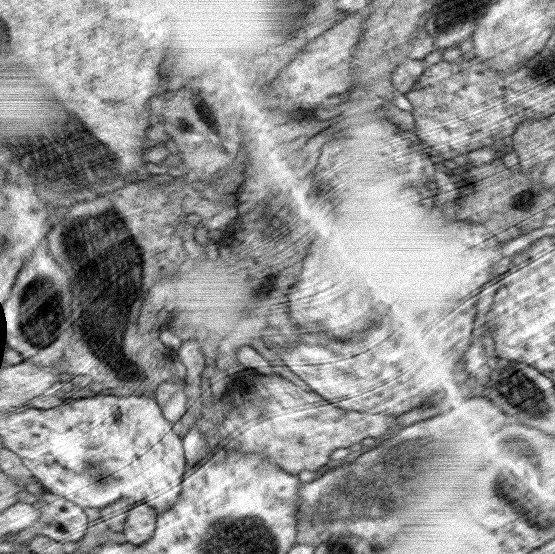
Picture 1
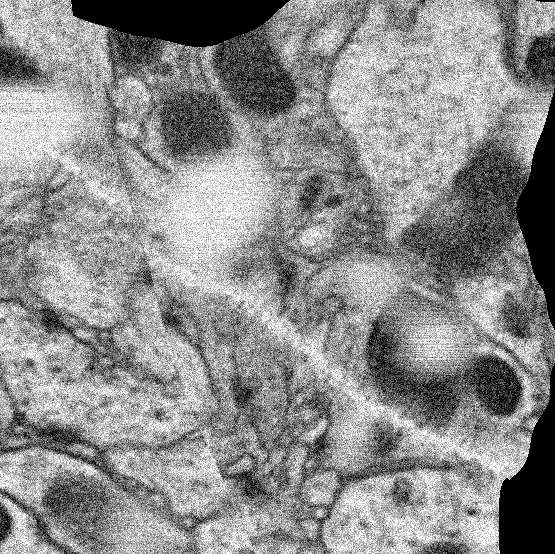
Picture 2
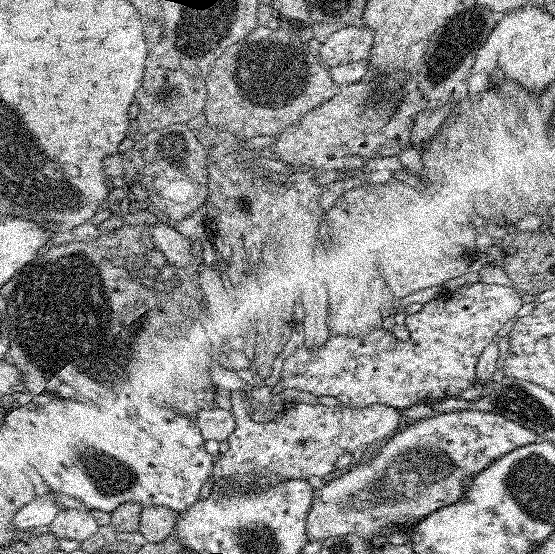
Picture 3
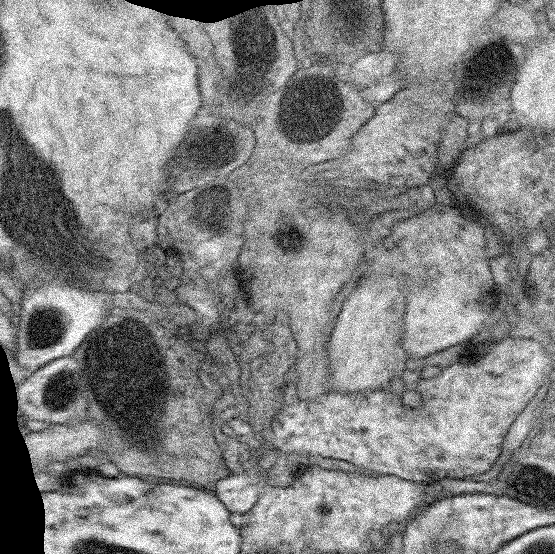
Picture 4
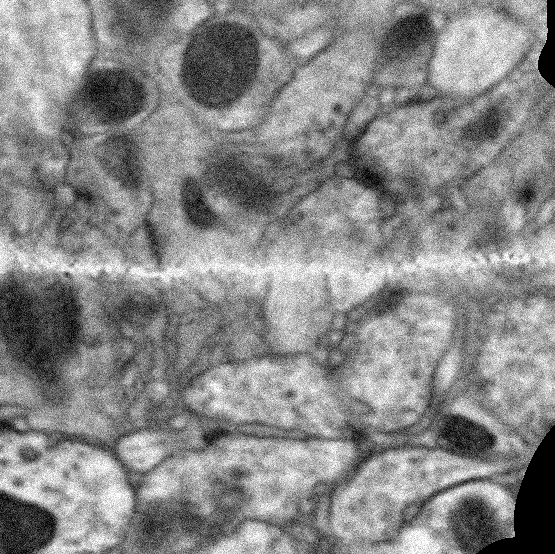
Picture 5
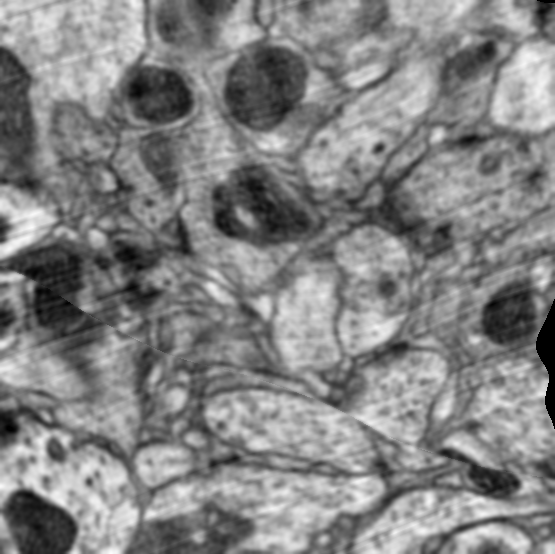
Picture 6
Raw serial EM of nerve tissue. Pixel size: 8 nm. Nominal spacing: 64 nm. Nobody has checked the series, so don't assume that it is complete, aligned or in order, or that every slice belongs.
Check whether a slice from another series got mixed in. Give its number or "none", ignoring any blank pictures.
none

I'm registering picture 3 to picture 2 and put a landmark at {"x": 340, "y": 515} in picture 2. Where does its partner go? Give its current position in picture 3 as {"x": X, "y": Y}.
{"x": 195, "y": 447}

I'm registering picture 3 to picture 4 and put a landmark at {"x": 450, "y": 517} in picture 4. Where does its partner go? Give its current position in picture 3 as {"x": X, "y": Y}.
{"x": 433, "y": 435}

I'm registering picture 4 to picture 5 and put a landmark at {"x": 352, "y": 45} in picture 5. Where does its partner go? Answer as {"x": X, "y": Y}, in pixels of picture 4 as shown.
{"x": 430, "y": 81}

